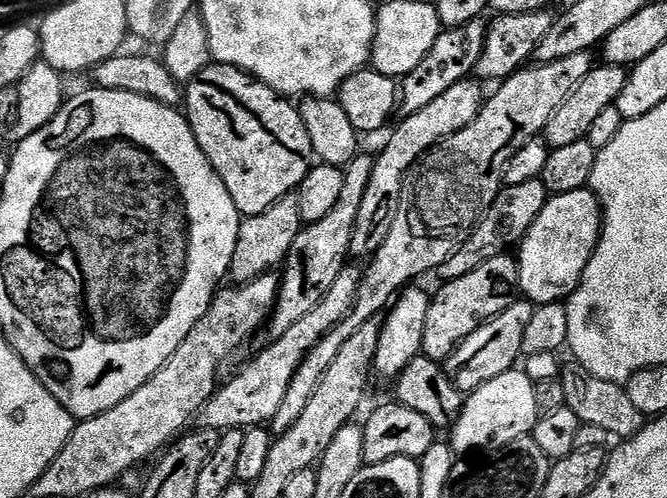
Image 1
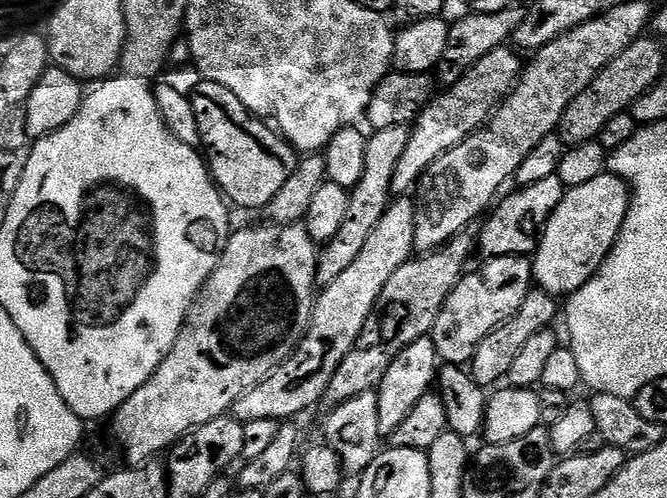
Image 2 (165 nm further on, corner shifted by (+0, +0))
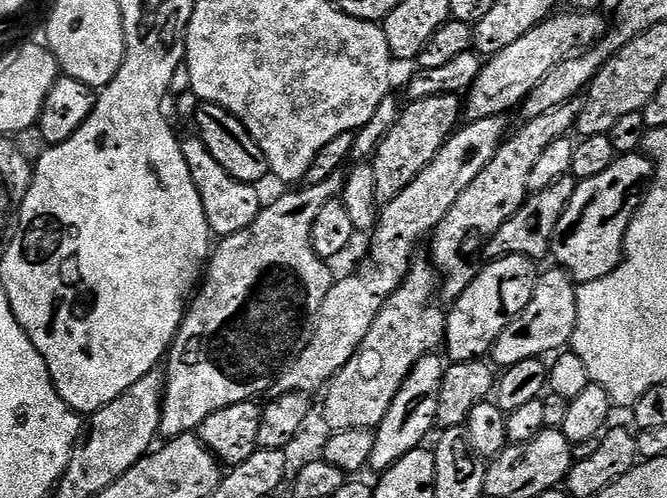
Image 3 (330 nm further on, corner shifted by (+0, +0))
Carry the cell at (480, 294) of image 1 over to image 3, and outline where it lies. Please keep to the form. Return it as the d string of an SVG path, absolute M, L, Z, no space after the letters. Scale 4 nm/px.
M502 256L489 259L481 267L478 278L474 278L474 282L470 282L470 286L466 286L447 309L443 347L448 348L449 361L478 360L491 353L494 342L498 342L498 334L502 334L522 310L526 310L526 302L530 302L536 285L536 264L531 256Z

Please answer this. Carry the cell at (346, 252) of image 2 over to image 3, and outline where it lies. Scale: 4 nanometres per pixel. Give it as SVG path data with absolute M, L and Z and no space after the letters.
M459 95L435 96L405 103L400 110L398 122L390 126L390 134L382 138L378 150L370 158L374 166L374 174L378 178L378 198L376 203L383 206L393 200L430 162L434 162L434 154L452 136L462 124L462 100Z

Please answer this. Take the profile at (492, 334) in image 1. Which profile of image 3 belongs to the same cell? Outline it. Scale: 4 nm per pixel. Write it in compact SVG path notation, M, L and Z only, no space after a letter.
M552 266L549 272L541 271L536 278L534 294L530 302L526 302L526 310L518 314L498 334L498 342L494 342L490 360L497 369L518 366L518 362L526 362L526 358L544 358L567 349L572 342L572 335L578 322L578 284L569 272L559 266Z

